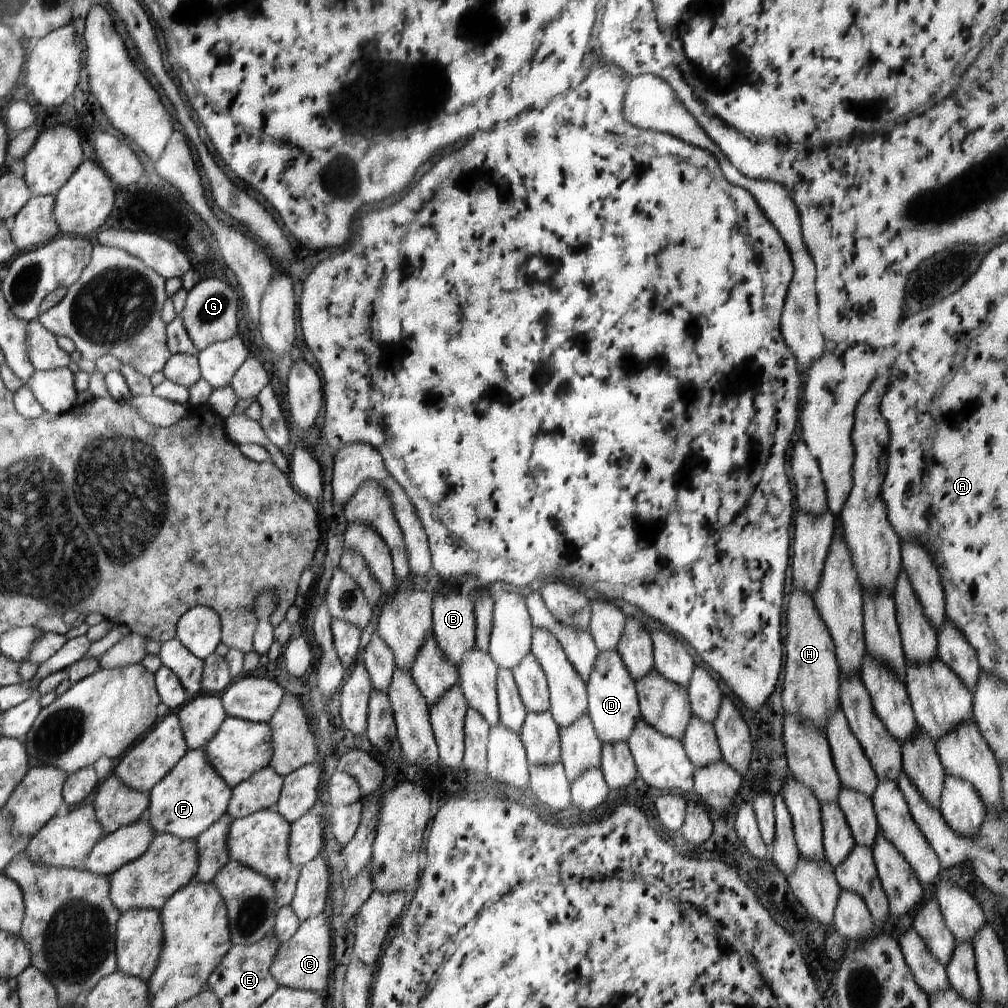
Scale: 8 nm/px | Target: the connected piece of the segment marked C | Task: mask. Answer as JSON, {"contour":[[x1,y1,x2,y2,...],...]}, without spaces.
{"contour":[[326,913,301,921,290,940,281,943,272,966,272,976,279,987,292,987,305,991,322,992,330,980,330,925]]}

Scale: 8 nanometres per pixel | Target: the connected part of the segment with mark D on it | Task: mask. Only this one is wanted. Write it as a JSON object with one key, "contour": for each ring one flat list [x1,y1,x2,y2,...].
{"contour":[[617,651,599,652,594,668,585,682,587,688,587,715,602,744,627,742,636,721,641,718,635,680]]}

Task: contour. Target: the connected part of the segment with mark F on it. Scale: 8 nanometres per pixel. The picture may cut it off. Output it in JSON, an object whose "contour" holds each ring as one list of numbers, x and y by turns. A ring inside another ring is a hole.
{"contour":[[204,748,189,750,176,768,158,785,154,785,149,794,151,802,145,818,155,832,170,833,183,839,196,840,228,812,233,791,209,763,207,750]]}

